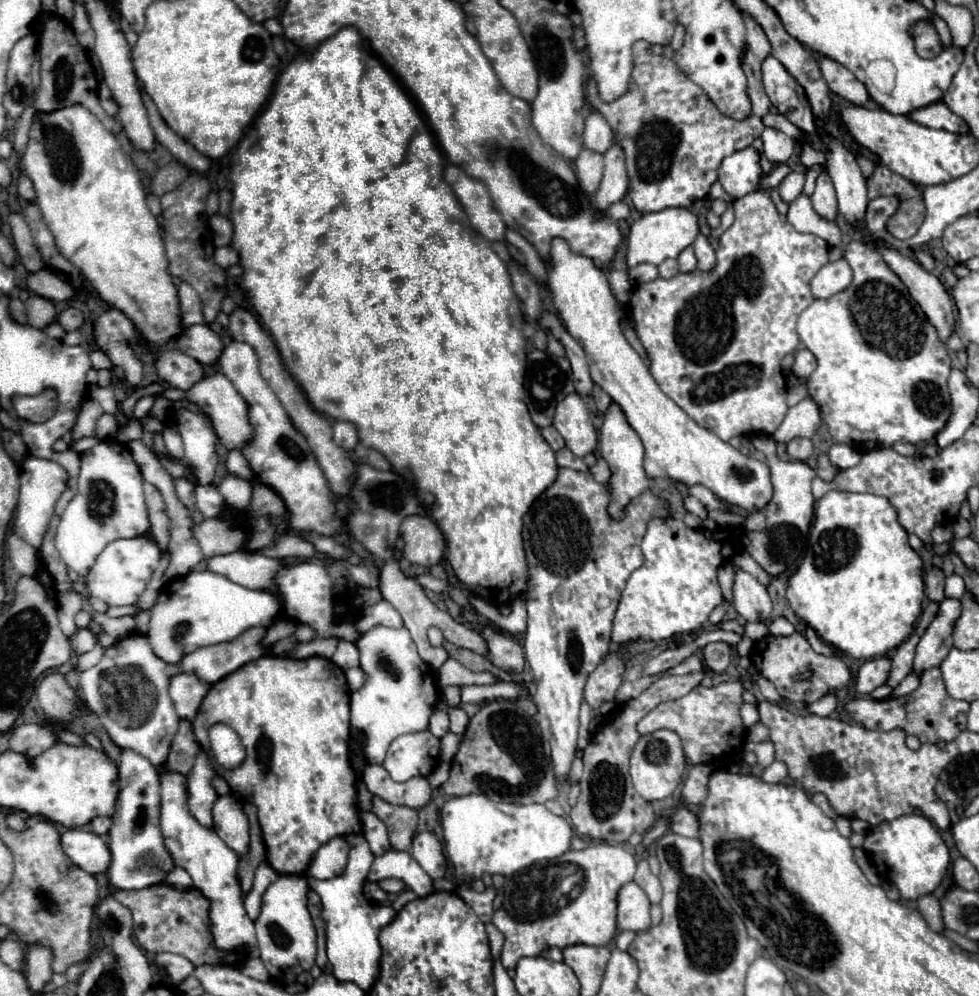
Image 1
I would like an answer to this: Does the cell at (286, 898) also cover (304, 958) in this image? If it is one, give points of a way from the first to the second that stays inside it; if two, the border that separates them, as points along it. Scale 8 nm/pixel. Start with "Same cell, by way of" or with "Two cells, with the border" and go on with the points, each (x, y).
Same cell, by way of (277, 903), (306, 944)

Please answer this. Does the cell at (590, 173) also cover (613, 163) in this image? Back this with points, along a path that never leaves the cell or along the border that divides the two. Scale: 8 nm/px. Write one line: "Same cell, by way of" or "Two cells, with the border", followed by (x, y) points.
Two cells, with the border (590, 198), (597, 192), (597, 189), (600, 187), (601, 177), (603, 177), (604, 173), (604, 155)

